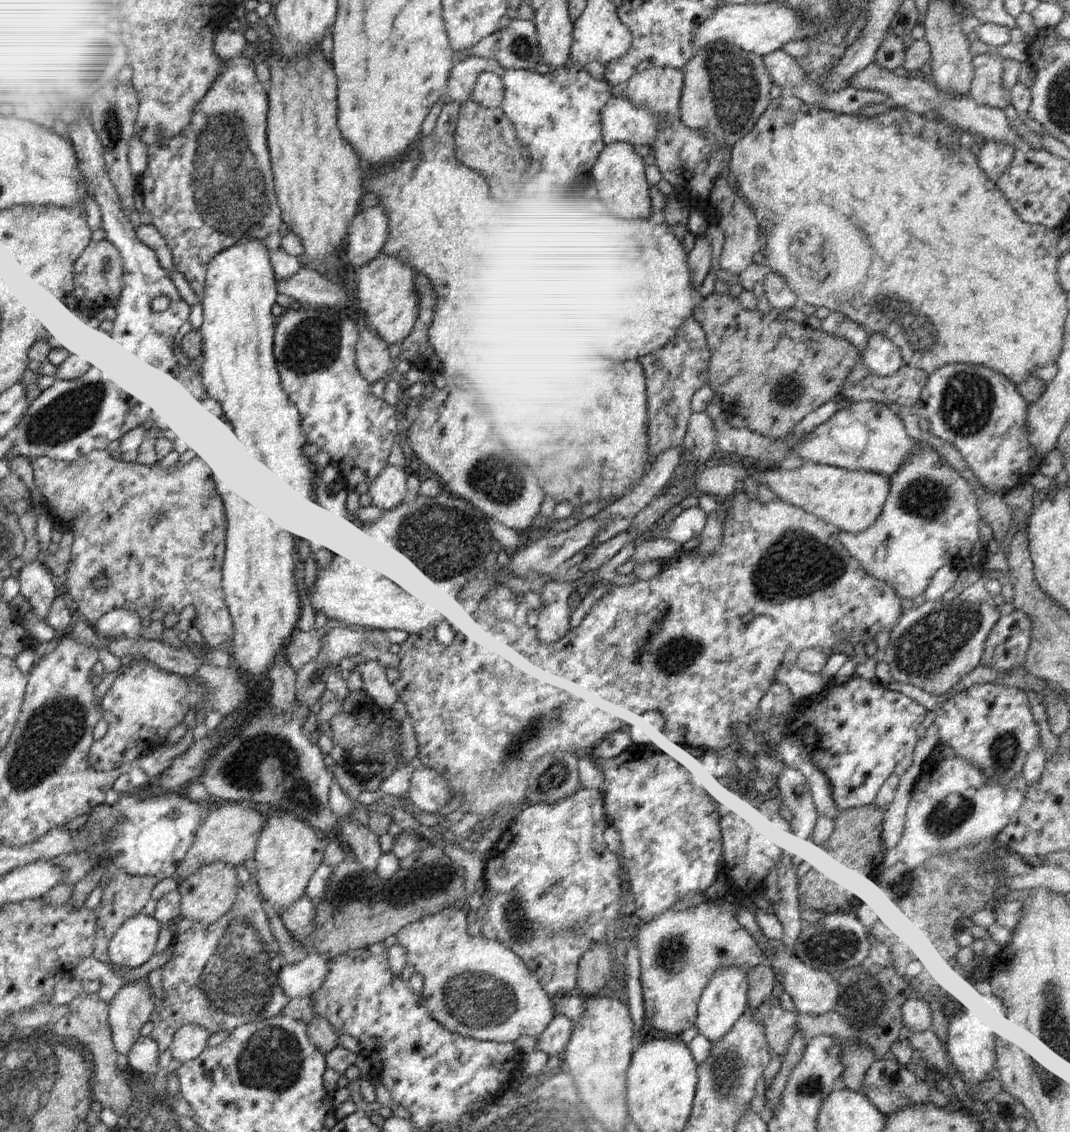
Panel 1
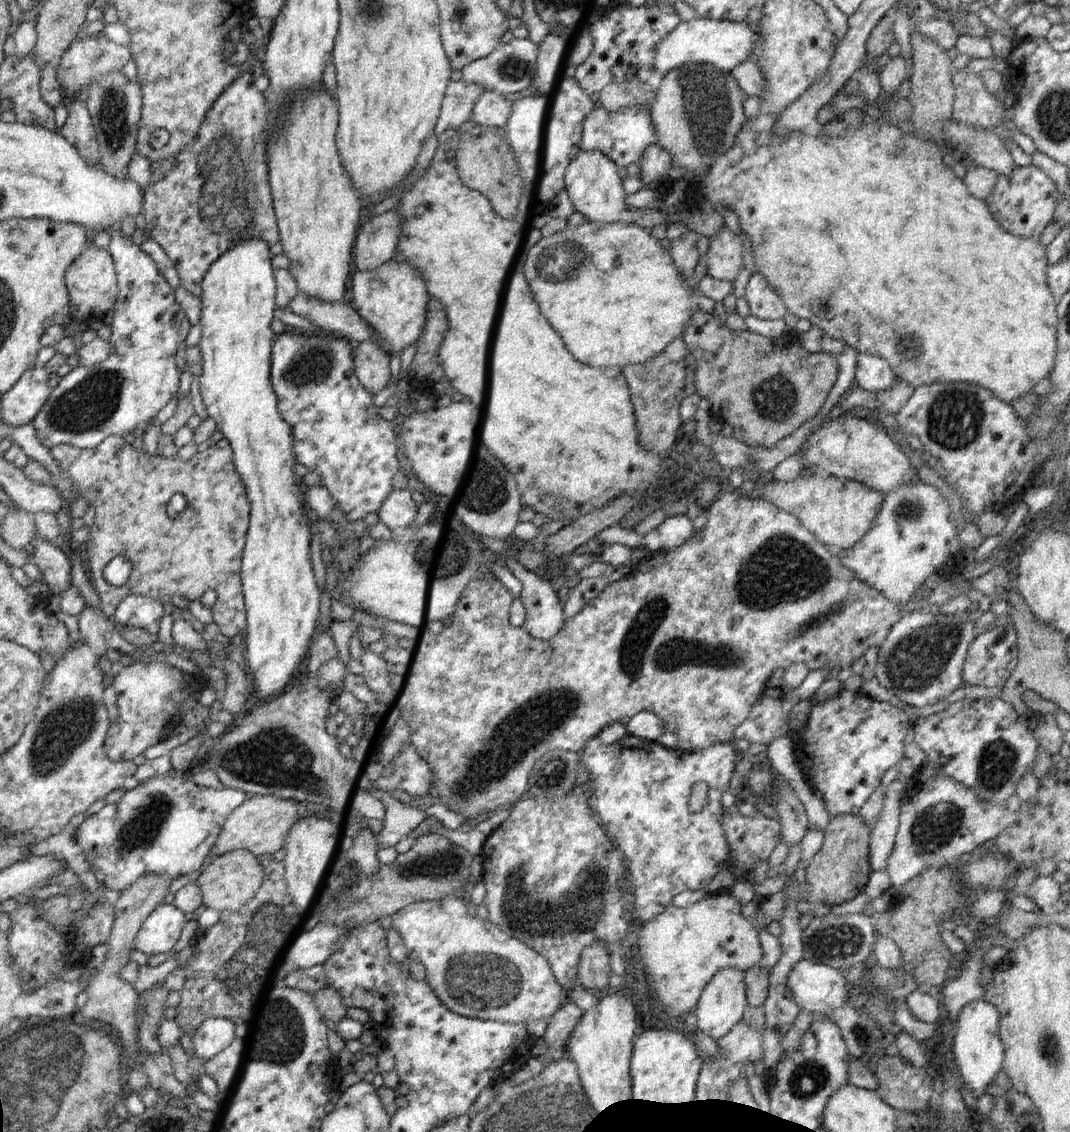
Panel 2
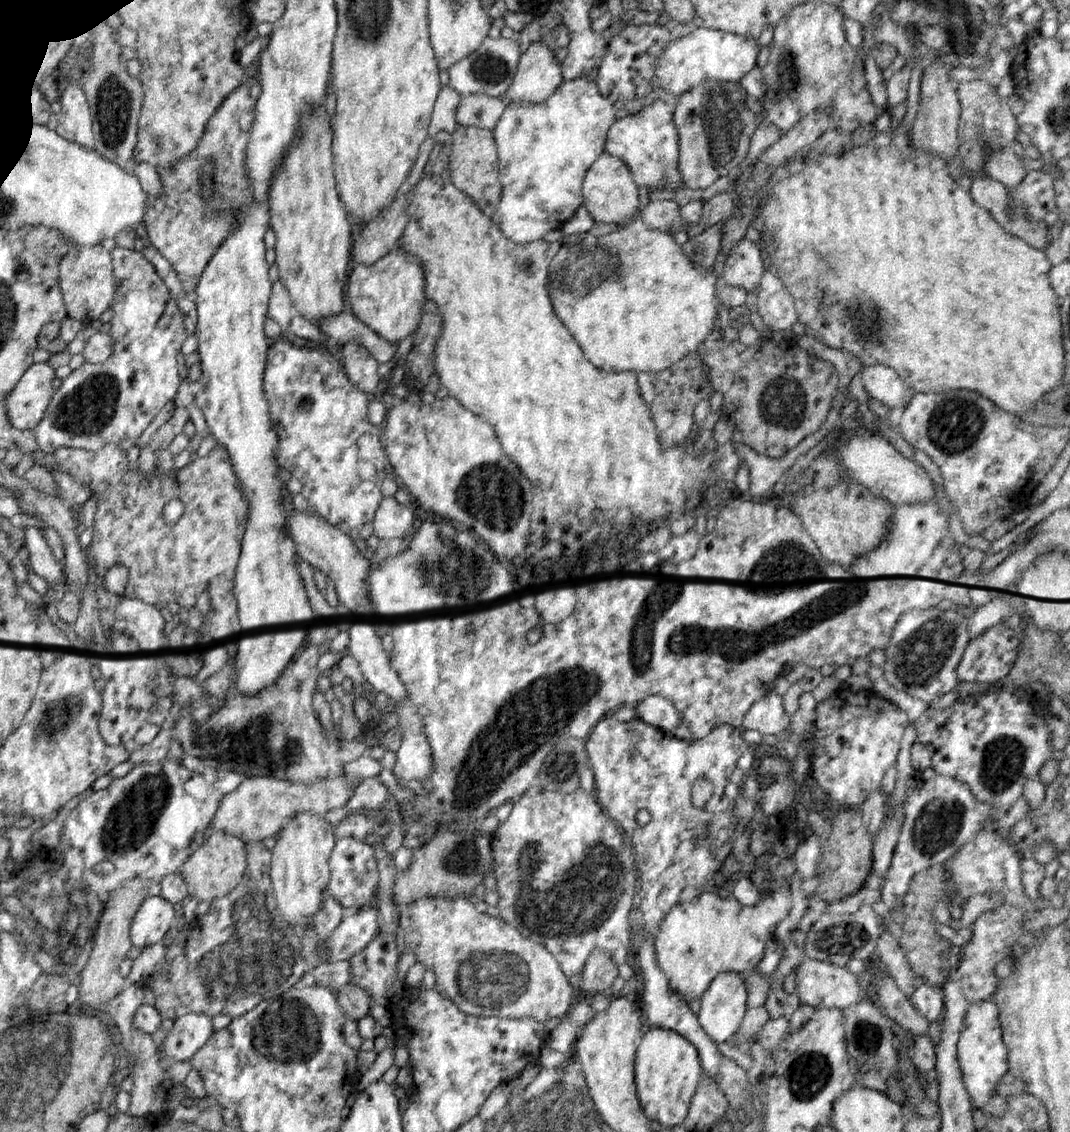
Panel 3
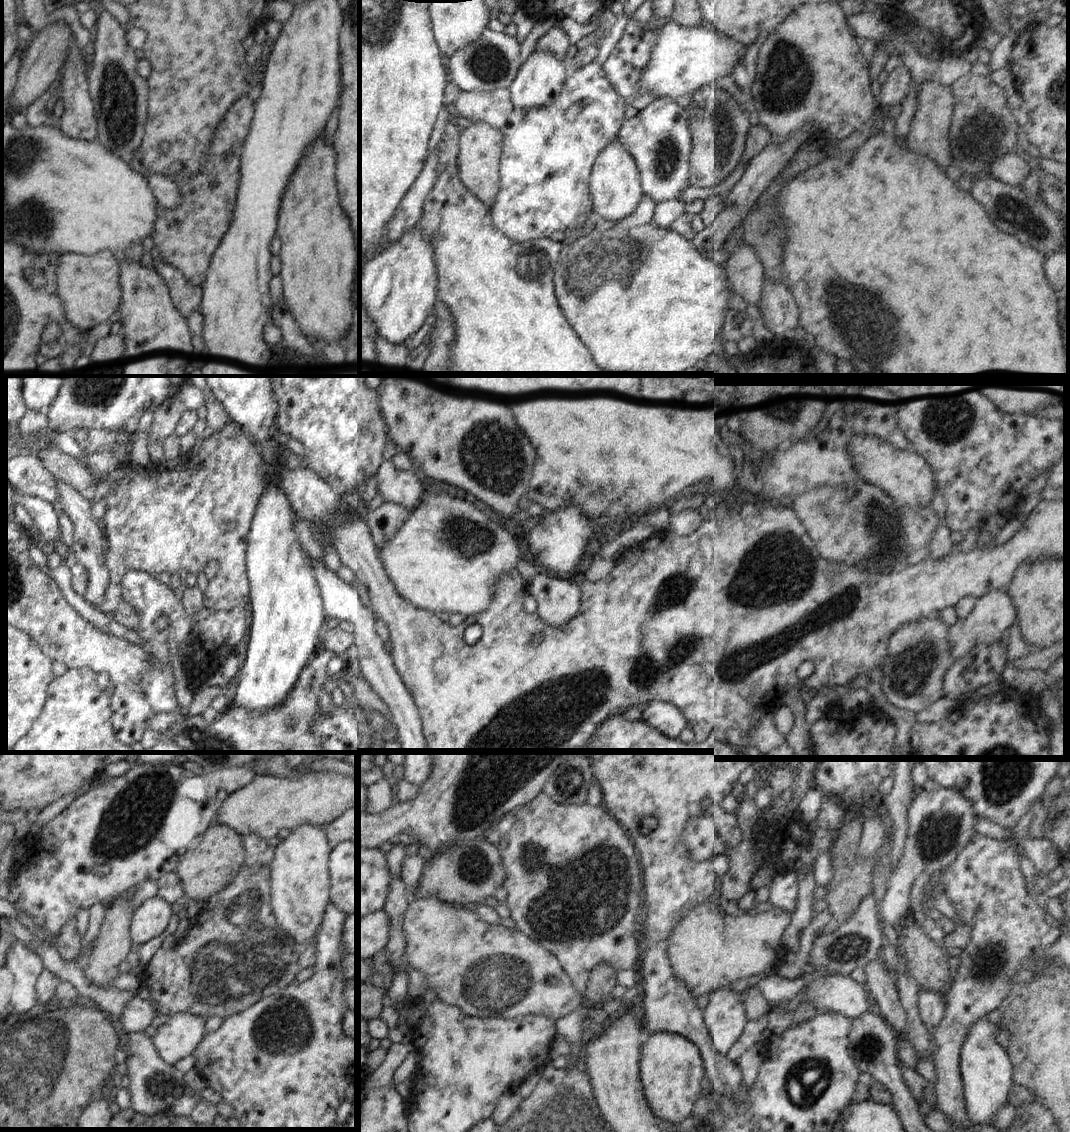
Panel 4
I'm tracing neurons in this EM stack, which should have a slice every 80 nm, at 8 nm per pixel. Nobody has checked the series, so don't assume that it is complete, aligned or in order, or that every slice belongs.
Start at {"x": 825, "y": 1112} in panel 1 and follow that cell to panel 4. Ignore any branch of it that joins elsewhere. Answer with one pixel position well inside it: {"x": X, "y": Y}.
{"x": 874, "y": 1131}

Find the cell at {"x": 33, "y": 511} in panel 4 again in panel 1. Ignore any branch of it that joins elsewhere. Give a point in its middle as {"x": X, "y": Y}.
{"x": 38, "y": 585}

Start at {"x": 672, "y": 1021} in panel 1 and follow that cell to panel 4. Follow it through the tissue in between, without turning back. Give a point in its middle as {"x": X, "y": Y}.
{"x": 711, "y": 945}

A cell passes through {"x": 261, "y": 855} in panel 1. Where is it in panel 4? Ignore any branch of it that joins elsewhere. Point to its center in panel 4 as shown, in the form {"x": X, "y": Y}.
{"x": 300, "y": 875}

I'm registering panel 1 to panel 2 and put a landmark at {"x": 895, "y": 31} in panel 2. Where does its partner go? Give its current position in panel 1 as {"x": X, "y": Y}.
{"x": 915, "y": 18}

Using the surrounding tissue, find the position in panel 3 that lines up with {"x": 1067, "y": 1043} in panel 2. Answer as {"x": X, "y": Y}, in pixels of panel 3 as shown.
{"x": 1068, "y": 1039}

